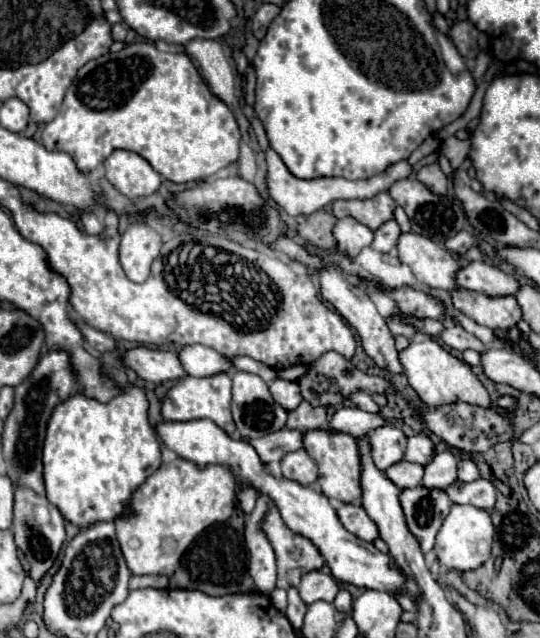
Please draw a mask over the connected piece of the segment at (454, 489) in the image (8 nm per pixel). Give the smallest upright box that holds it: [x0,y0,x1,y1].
[447,479,495,511]

